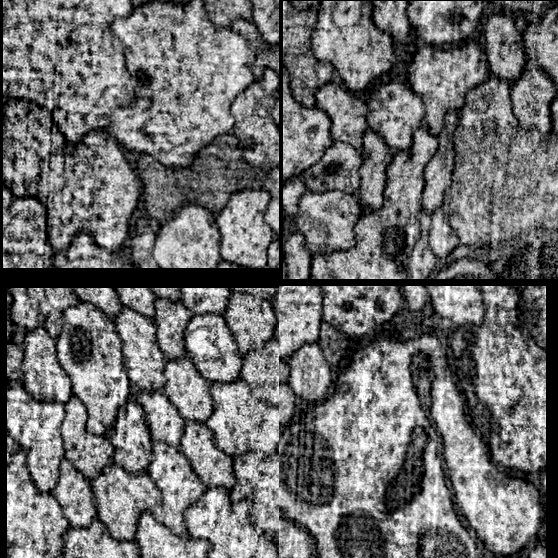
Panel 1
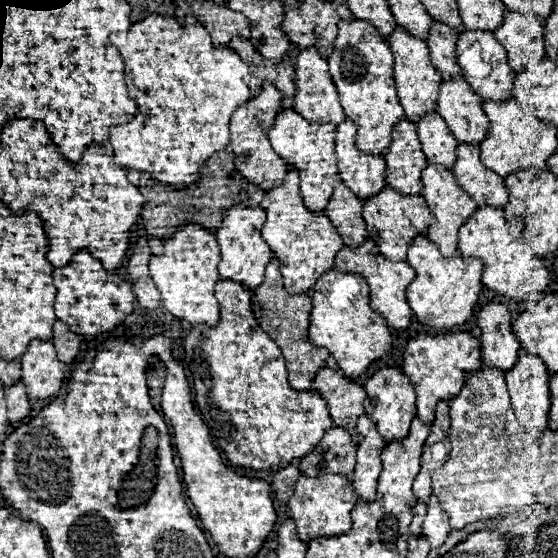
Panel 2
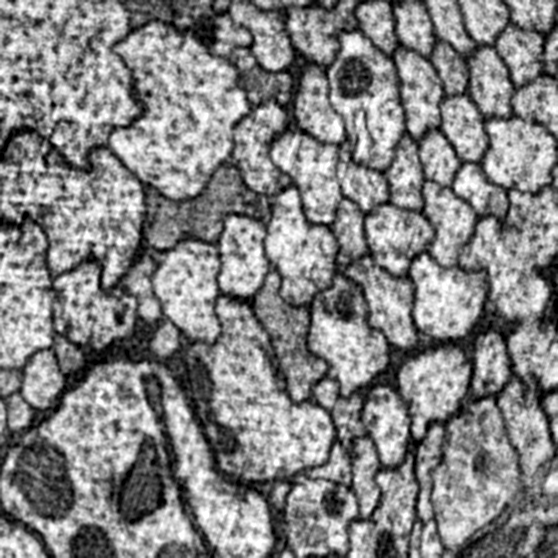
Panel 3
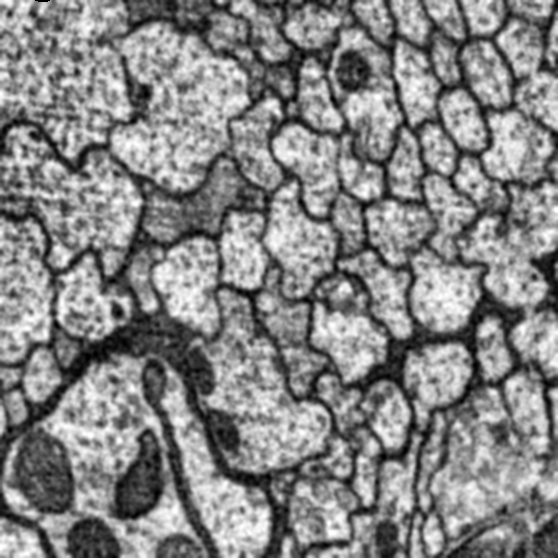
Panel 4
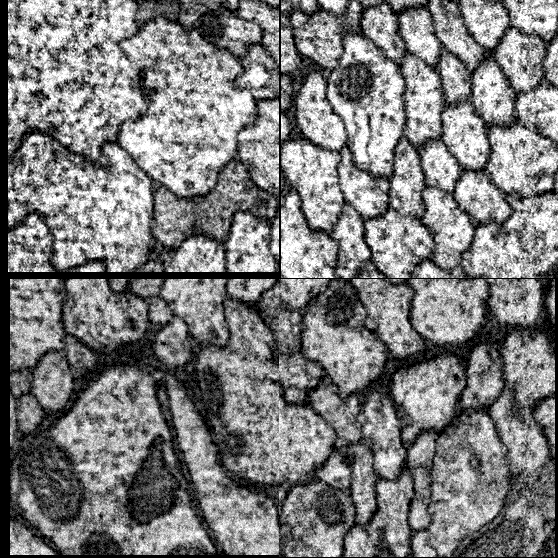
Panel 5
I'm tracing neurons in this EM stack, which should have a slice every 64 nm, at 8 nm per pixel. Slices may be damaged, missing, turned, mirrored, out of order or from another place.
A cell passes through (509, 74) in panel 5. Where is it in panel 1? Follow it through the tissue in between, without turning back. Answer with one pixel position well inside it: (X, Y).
(252, 319)

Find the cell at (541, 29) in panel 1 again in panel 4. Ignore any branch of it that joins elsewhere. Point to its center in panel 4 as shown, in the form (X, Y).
(541, 340)

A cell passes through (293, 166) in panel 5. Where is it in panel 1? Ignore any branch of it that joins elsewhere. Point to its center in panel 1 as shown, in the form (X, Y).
(37, 427)

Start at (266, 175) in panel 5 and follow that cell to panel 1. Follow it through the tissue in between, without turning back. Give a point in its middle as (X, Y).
(265, 148)

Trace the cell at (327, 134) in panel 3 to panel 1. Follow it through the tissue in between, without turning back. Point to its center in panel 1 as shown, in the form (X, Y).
(42, 375)

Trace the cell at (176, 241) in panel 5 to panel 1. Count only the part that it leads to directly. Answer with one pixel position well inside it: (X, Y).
(220, 170)

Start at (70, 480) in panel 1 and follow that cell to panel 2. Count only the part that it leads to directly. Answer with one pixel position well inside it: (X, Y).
(345, 209)

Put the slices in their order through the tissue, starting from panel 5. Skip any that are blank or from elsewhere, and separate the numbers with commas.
5, 3, 4, 2, 1

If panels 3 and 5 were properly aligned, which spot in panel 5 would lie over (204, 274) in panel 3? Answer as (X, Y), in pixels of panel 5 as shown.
(211, 266)

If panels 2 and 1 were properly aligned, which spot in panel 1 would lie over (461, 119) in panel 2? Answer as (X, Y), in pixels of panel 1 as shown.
(189, 407)

